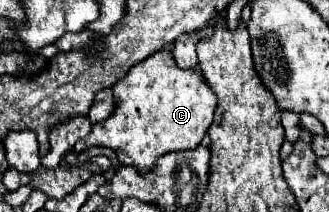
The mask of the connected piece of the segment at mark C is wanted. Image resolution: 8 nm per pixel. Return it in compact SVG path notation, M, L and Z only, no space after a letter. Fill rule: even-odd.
M168 49L158 51L156 55L150 55L148 59L144 59L144 63L138 63L136 67L132 67L132 71L128 71L124 79L114 83L112 93L114 93L112 115L104 121L94 123L88 137L80 139L74 145L74 151L82 153L84 149L94 147L94 145L110 147L116 151L122 165L134 165L140 173L150 171L154 167L154 161L168 151L196 149L212 123L212 115L216 109L216 101L218 101L218 97L212 93L206 79L196 69L180 69L174 61L172 51Z

